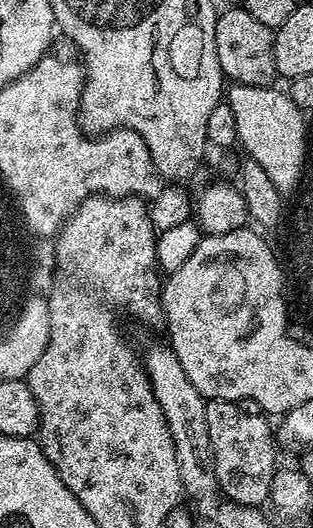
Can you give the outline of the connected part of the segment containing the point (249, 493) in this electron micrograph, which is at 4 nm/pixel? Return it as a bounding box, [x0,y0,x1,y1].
[208,400,279,508]

